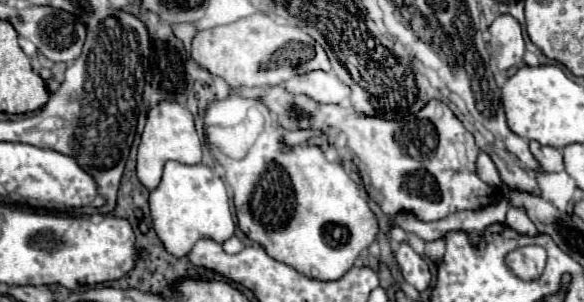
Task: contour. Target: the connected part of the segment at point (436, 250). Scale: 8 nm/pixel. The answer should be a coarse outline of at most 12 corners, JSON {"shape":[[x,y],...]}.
{"shape":[[443,238],[425,243],[425,255],[436,265],[445,253]]}

